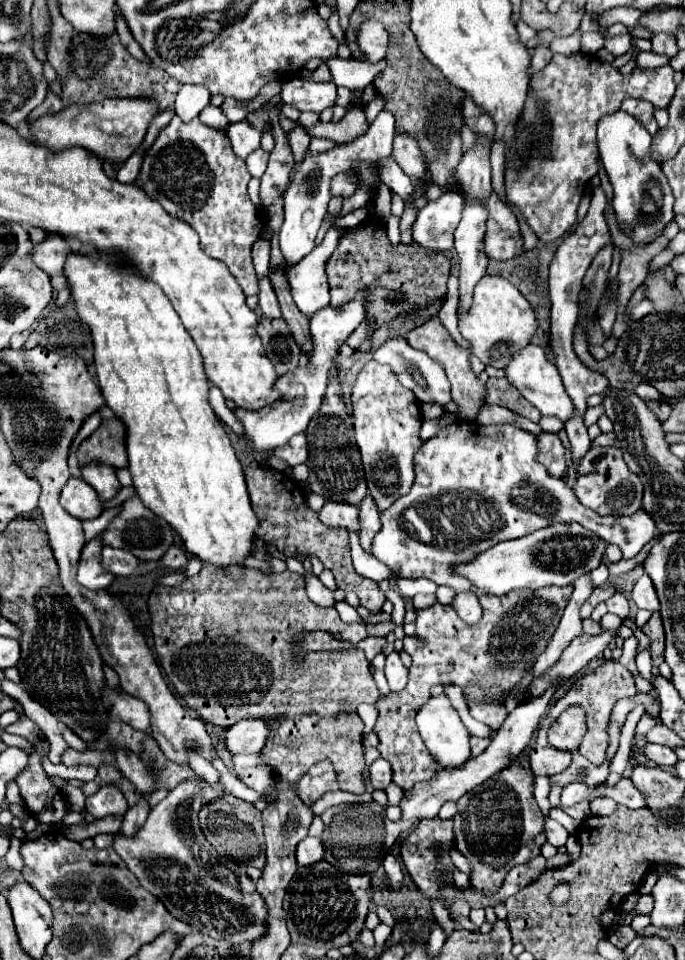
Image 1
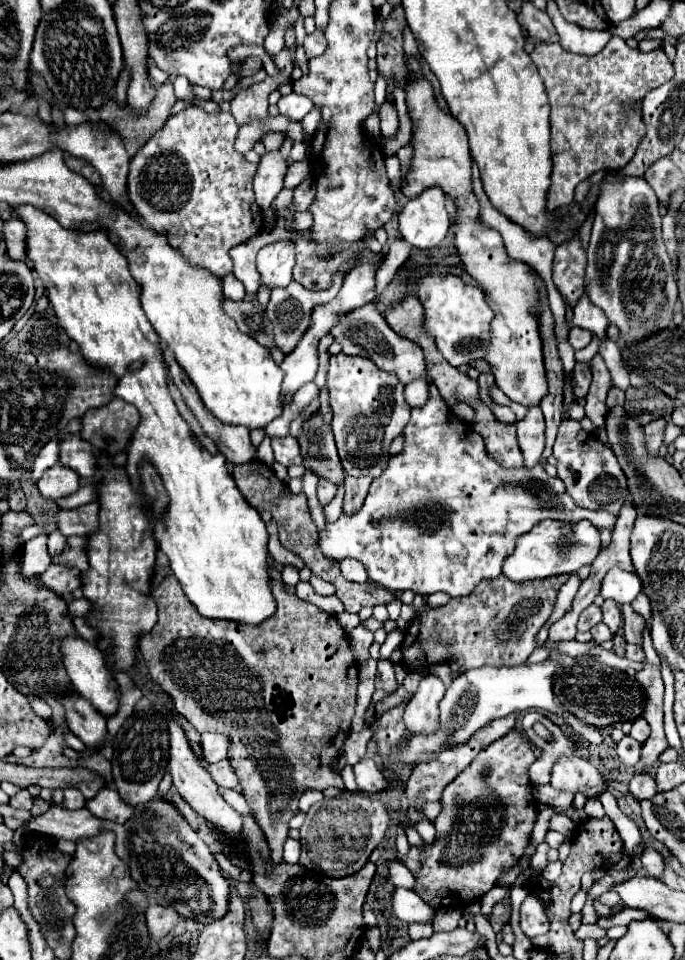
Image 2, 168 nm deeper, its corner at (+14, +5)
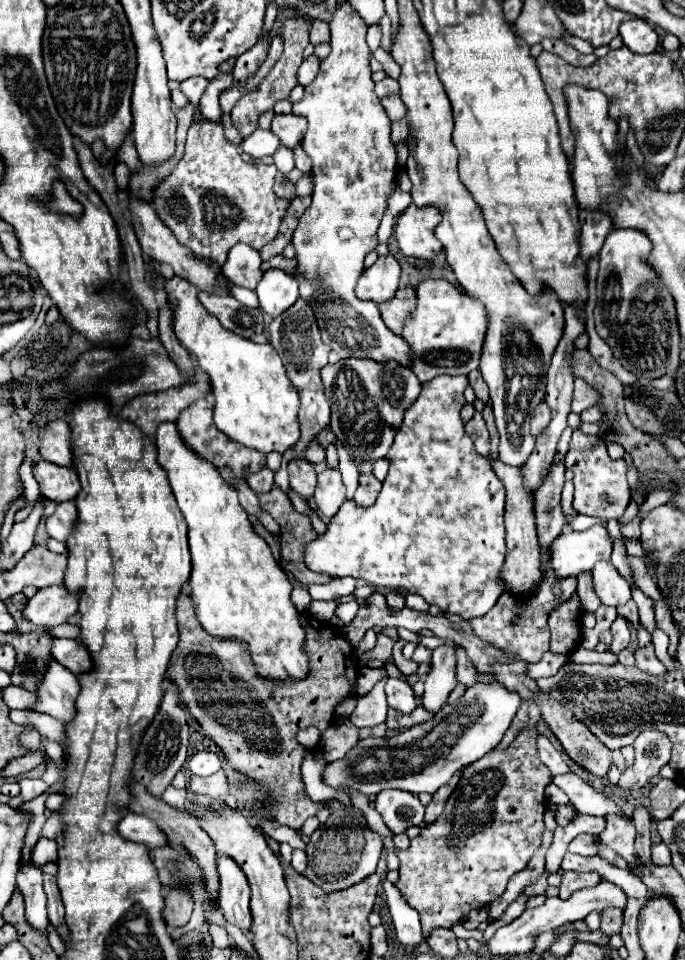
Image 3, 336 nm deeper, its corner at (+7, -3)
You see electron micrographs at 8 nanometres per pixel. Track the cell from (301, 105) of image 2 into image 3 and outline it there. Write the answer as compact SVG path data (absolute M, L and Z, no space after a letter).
M276 114L272 120L270 130L278 136L280 144L286 148L294 148L302 142L306 134L306 122L294 114Z

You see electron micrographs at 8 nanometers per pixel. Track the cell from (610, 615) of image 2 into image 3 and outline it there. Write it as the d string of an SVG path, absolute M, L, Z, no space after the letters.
M618 616L616 620L614 620L614 624L612 624L612 636L614 636L614 640L612 640L612 644L610 644L610 652L612 654L620 654L624 648L628 648L628 644L630 644L630 628L628 628L628 622L626 622L626 618L622 618L622 616Z

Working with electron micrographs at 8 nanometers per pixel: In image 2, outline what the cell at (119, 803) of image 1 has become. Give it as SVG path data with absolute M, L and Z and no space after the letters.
M101 788L95 798L85 802L85 808L89 808L89 812L95 818L105 818L105 820L113 820L113 822L125 822L129 818L129 814L133 812L133 808L125 806L125 802L121 802L119 794L111 788Z

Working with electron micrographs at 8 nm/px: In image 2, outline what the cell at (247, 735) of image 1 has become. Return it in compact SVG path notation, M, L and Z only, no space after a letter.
M203 732L201 734L201 746L203 746L205 762L213 764L213 762L219 762L227 756L227 752L231 748L231 740L219 732Z

